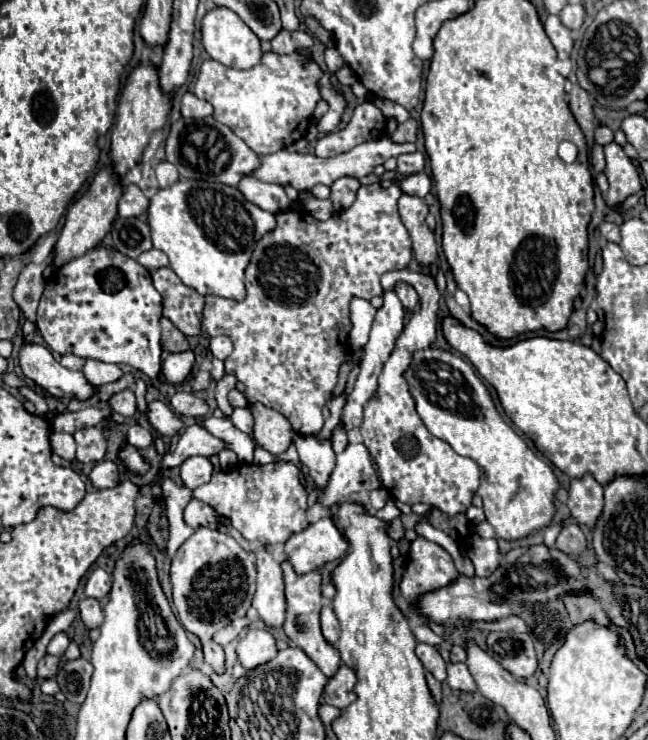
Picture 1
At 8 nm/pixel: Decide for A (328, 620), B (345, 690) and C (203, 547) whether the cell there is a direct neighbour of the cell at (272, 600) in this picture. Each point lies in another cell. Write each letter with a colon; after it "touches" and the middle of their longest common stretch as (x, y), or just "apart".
A: apart
B: apart
C: touches (255, 580)

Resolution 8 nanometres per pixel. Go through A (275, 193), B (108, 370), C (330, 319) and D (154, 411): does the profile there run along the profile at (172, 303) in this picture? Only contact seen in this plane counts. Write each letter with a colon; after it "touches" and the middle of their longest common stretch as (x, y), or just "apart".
A: apart
B: apart
C: touches (201, 315)
D: apart

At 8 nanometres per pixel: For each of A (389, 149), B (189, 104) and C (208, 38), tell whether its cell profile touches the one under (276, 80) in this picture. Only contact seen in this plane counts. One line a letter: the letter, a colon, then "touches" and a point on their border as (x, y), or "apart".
A: touches (274, 152)
B: touches (203, 99)
C: touches (236, 68)

